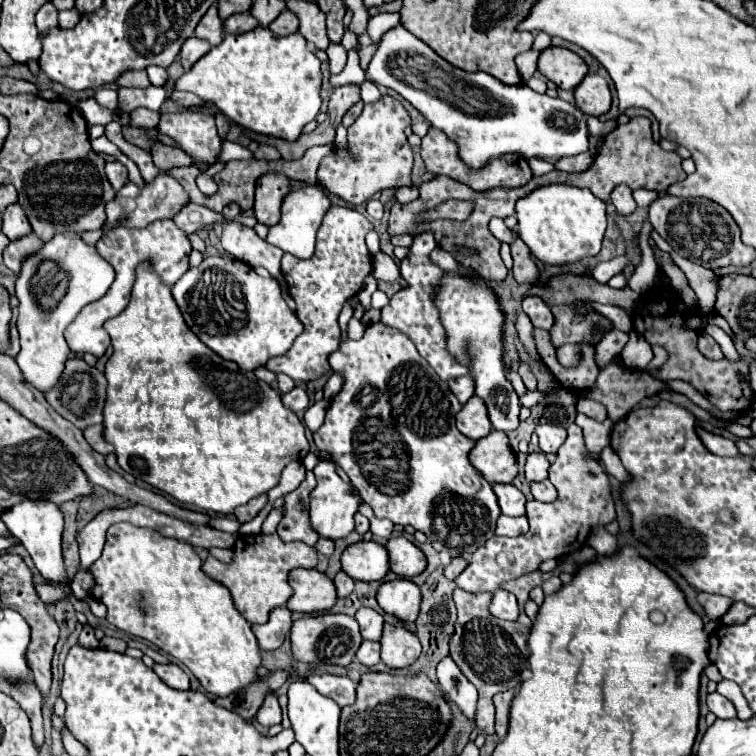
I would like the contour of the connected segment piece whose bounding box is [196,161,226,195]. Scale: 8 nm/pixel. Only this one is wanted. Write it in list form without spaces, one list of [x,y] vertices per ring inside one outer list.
[[[217,161],[197,177],[196,184],[205,195],[212,195],[217,191],[218,187],[213,180],[213,176],[220,172],[224,168],[224,165],[226,165],[225,162]]]

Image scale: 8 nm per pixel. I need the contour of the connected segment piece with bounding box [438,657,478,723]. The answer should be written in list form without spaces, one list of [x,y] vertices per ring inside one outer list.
[[[444,657],[438,663],[438,683],[442,691],[448,695],[452,703],[460,707],[460,711],[474,723],[476,717],[476,687],[462,675],[460,667],[452,661],[452,657]]]

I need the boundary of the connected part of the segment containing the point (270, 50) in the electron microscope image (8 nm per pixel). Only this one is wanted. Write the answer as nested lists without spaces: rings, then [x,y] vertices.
[[[256,27],[242,35],[226,33],[220,45],[212,47],[208,55],[196,61],[194,67],[176,81],[176,90],[190,91],[202,97],[206,103],[216,105],[220,113],[224,113],[230,121],[244,129],[250,129],[260,135],[296,141],[304,125],[314,121],[320,111],[320,85],[320,59],[308,49],[308,43],[300,33],[278,37],[270,29]]]

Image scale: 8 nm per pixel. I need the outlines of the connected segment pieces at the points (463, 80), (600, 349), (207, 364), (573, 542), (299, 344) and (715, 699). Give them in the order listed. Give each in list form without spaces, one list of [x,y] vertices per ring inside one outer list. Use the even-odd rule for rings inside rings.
[[[396,25],[386,31],[378,43],[378,49],[366,69],[366,75],[384,87],[400,93],[408,103],[412,103],[436,129],[442,129],[450,139],[456,141],[460,157],[466,165],[480,169],[488,163],[490,157],[504,153],[518,153],[522,157],[540,157],[540,159],[560,159],[588,151],[588,125],[586,115],[560,97],[552,99],[532,91],[528,85],[502,85],[498,79],[488,73],[466,73],[452,67],[440,55],[436,55],[424,41],[416,39],[404,25]]]
[[[612,329],[608,331],[602,341],[596,345],[596,363],[602,367],[602,363],[610,363],[612,359],[616,359],[622,351],[622,347],[628,343],[628,333],[620,331],[620,329]]]
[[[144,261],[142,265],[138,265],[138,275],[132,287],[132,299],[128,303],[128,307],[114,319],[108,319],[104,323],[104,329],[108,331],[108,335],[112,337],[112,347],[114,353],[106,363],[106,379],[108,379],[108,401],[104,405],[104,439],[110,441],[116,447],[116,455],[118,455],[118,465],[132,473],[134,477],[150,483],[152,487],[172,495],[176,501],[180,503],[190,503],[196,505],[200,509],[206,511],[214,511],[214,513],[222,513],[222,515],[230,515],[234,513],[236,507],[246,505],[250,499],[268,493],[272,487],[278,485],[280,481],[280,473],[282,469],[290,463],[290,461],[302,461],[308,451],[308,439],[306,439],[306,427],[300,421],[300,417],[290,411],[288,407],[284,407],[280,393],[274,391],[268,383],[256,379],[256,375],[252,371],[242,371],[238,365],[224,361],[222,357],[218,357],[216,353],[212,353],[184,323],[184,319],[180,317],[180,309],[170,293],[170,287],[164,285],[160,281],[160,277],[156,277],[152,265],[148,261]]]
[[[572,423],[568,427],[568,437],[564,445],[556,453],[556,461],[550,465],[550,481],[558,489],[558,499],[552,503],[530,501],[526,503],[526,517],[529,531],[520,537],[492,537],[482,547],[472,553],[468,567],[458,575],[456,585],[468,593],[492,591],[490,613],[494,617],[516,621],[518,617],[518,601],[512,593],[500,589],[500,583],[526,575],[546,559],[558,559],[572,551],[578,551],[590,535],[594,523],[610,523],[616,519],[614,513],[614,497],[608,481],[608,473],[602,465],[584,451],[582,429]]]
[[[330,207],[318,229],[316,253],[312,259],[302,261],[294,255],[282,257],[282,273],[288,281],[290,295],[296,301],[296,315],[304,325],[290,351],[282,357],[272,357],[266,365],[272,373],[286,373],[294,381],[312,381],[330,373],[328,355],[338,349],[340,327],[338,315],[348,297],[358,295],[364,287],[364,279],[372,271],[372,255],[364,243],[366,233],[372,229],[370,221],[352,207]]]
[[[710,693],[708,695],[708,709],[718,717],[718,719],[734,719],[736,717],[736,709],[734,705],[722,697],[720,693]]]

